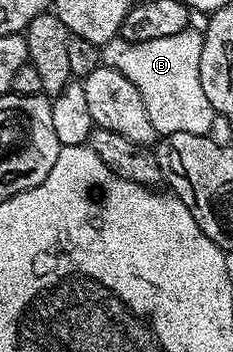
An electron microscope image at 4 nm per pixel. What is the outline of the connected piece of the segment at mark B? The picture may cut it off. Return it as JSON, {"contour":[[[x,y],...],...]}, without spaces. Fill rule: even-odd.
{"contour":[[[188,27],[185,31],[177,31],[177,35],[165,35],[165,39],[149,39],[141,43],[129,43],[124,37],[117,36],[106,41],[100,48],[100,62],[111,69],[121,71],[137,91],[141,91],[141,99],[145,99],[145,111],[149,111],[156,134],[184,133],[185,135],[208,136],[212,132],[217,114],[215,108],[205,99],[205,90],[201,88],[201,47],[203,33]]]}

